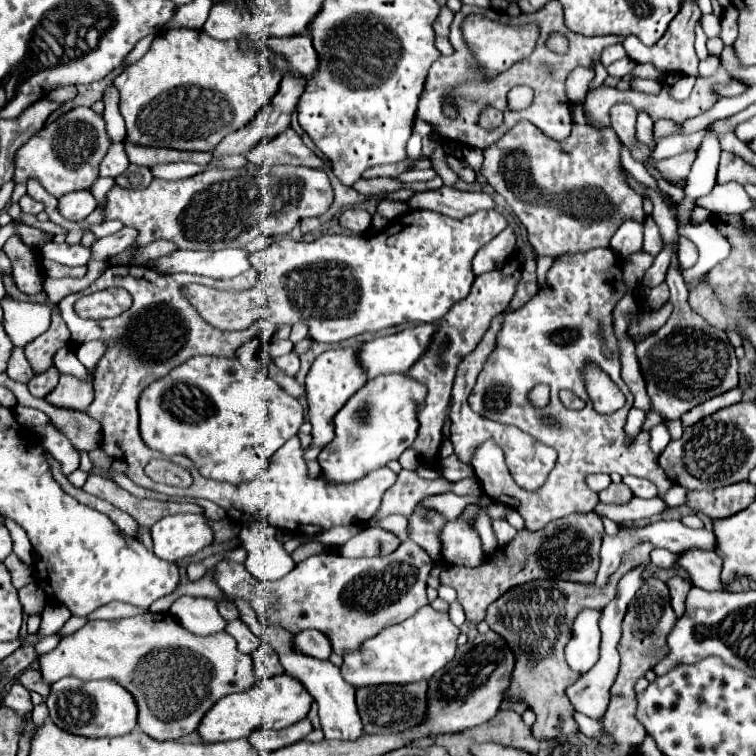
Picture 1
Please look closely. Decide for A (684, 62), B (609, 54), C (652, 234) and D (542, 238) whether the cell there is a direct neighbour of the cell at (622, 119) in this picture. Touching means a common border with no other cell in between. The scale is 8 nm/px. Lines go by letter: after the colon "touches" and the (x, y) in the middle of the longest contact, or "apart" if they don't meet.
A: apart
B: apart
C: apart
D: touches (616, 134)

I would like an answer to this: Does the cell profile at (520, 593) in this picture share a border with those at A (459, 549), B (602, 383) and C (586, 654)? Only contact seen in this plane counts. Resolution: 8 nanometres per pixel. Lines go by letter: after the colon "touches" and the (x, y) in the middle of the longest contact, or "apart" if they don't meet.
A: apart
B: apart
C: touches (571, 637)

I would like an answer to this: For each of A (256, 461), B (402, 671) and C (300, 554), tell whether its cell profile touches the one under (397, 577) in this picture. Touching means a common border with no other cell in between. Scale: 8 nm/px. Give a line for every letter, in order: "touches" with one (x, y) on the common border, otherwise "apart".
A: apart
B: touches (384, 628)
C: touches (311, 555)

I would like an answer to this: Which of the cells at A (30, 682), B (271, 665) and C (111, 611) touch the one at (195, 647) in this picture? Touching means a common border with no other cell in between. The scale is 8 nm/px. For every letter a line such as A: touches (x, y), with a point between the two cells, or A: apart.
A: touches (42, 678)
B: touches (253, 667)
C: touches (117, 618)

